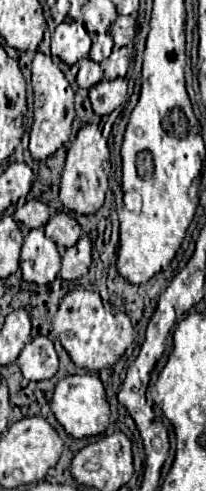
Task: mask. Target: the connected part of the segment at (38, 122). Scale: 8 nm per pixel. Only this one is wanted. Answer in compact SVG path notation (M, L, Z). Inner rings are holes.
M37 52L33 58L33 92L35 92L35 104L33 104L33 126L31 126L31 142L29 142L29 152L33 160L45 160L61 148L71 134L71 124L75 118L75 108L73 108L73 88L65 80L63 72L53 64L51 56L45 56L43 52Z

